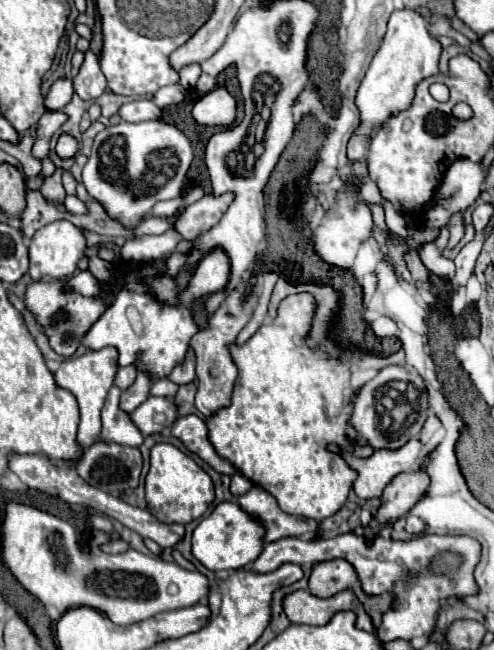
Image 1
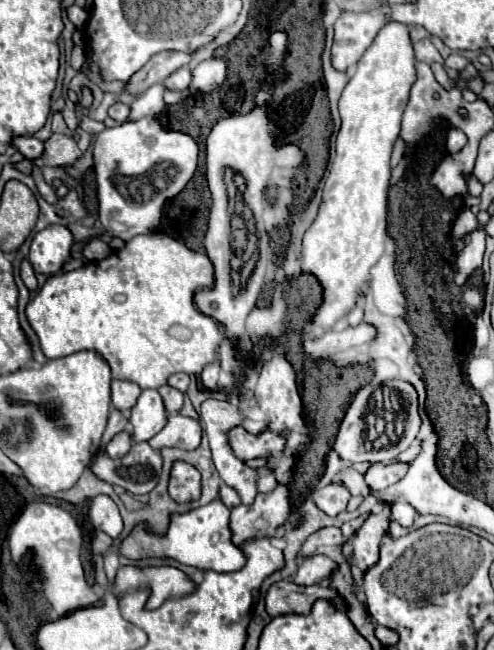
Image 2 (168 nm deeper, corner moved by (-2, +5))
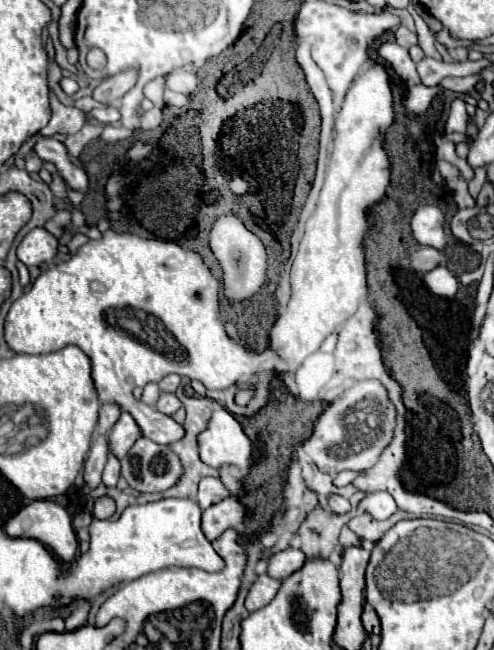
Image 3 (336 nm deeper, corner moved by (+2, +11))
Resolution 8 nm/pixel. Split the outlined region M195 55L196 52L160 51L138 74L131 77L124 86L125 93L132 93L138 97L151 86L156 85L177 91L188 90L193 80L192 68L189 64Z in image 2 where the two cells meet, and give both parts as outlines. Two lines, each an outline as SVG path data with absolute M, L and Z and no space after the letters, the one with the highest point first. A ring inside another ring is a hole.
M172 50L160 51L155 54L146 66L133 75L124 86L125 93L139 94L149 90L151 86L163 85L165 79L180 67L189 66L196 52L179 52Z
M184 66L174 71L164 81L164 88L172 90L188 90L189 84L193 80L192 68L190 66Z

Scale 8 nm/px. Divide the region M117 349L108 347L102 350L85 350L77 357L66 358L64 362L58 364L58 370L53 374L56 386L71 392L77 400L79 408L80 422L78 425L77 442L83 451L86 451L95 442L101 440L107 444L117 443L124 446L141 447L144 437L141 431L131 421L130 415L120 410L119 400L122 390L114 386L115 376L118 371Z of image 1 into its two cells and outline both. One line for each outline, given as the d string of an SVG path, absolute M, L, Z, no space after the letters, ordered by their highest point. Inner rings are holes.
M112 347L102 350L85 350L77 357L66 358L64 362L59 363L58 370L53 374L56 386L71 392L77 400L80 415L77 442L83 451L100 440L102 431L101 412L109 389L114 386L118 371L117 357L117 349Z
M113 386L109 389L106 402L101 412L102 431L100 440L124 446L141 447L144 437L131 421L130 415L120 410L119 400L122 390Z

